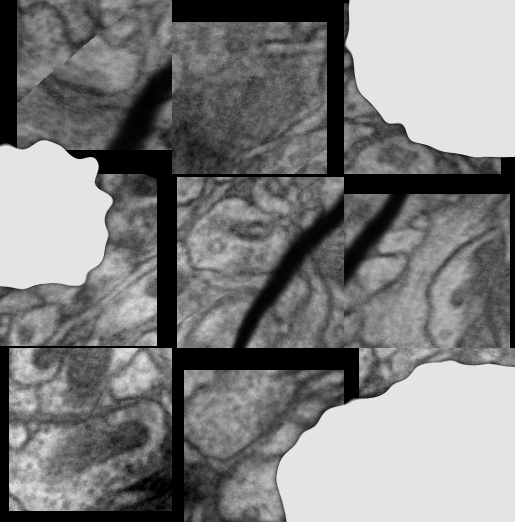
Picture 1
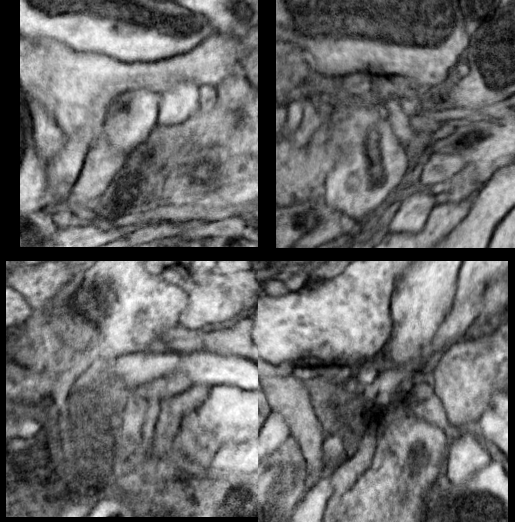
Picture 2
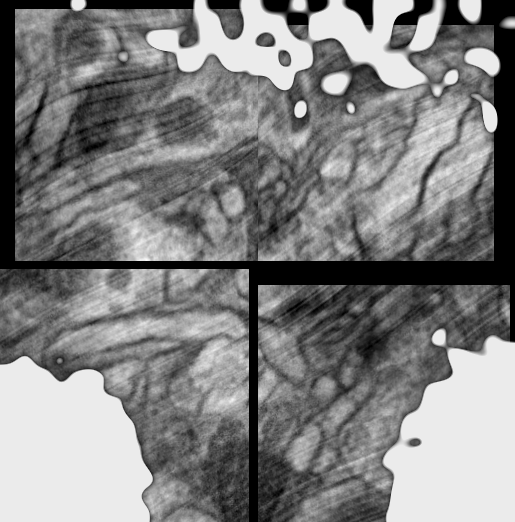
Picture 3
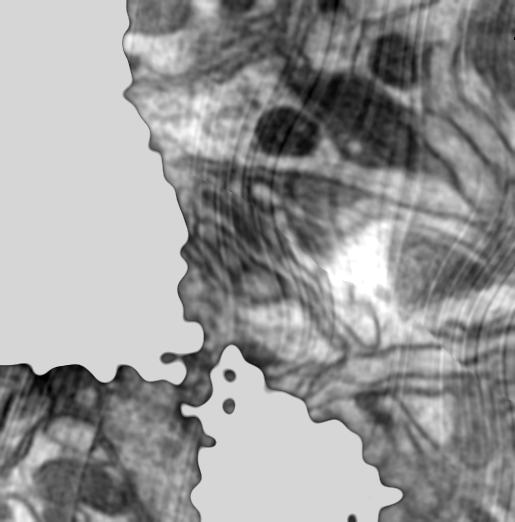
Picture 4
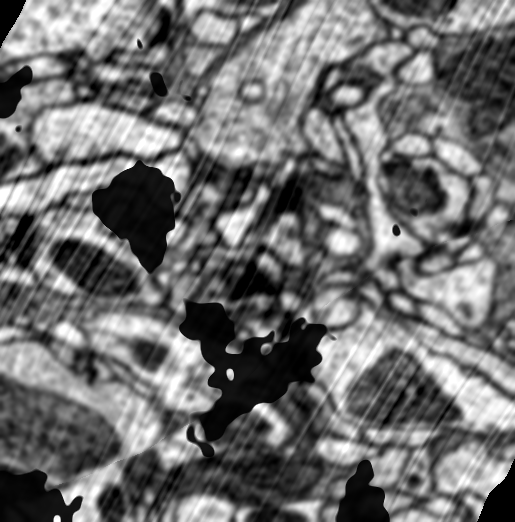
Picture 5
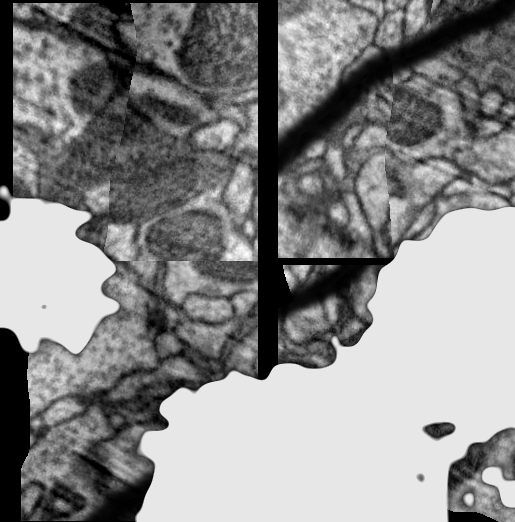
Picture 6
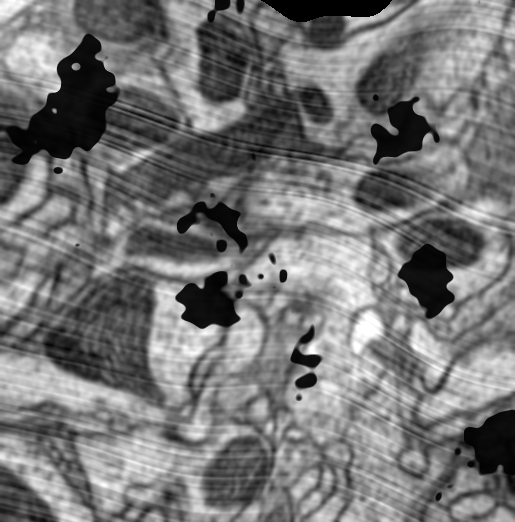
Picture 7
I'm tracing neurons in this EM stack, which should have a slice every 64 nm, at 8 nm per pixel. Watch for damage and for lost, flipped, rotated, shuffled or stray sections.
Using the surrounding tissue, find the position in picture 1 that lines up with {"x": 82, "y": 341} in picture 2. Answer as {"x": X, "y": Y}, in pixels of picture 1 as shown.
{"x": 317, "y": 136}

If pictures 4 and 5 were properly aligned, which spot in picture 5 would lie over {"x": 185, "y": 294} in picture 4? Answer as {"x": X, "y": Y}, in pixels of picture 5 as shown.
{"x": 214, "y": 214}

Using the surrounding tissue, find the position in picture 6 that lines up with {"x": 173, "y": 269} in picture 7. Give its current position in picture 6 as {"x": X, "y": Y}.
{"x": 156, "y": 83}

